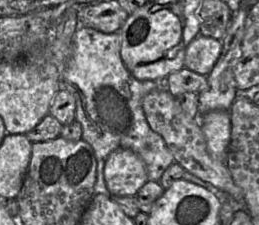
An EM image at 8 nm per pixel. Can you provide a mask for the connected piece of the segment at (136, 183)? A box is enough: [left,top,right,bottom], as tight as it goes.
[104,148,148,196]

